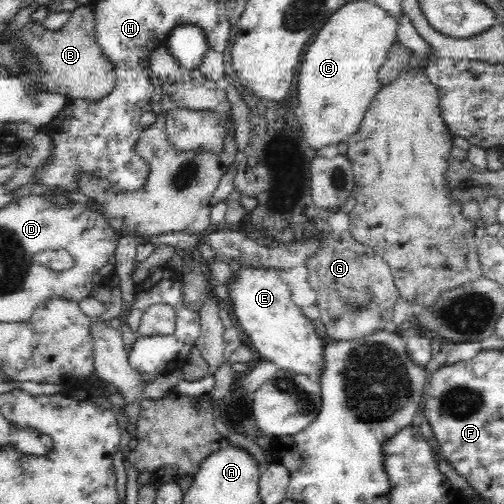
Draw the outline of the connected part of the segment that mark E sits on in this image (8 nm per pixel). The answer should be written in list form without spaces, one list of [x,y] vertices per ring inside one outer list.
[[[230,264],[232,269],[232,273],[234,273],[234,276],[232,276],[232,280],[230,280],[230,284],[226,285],[226,292],[228,293],[228,298],[222,300],[219,299],[219,301],[222,303],[222,305],[231,312],[231,316],[233,317],[233,320],[235,321],[235,324],[237,326],[240,326],[242,330],[244,331],[244,334],[248,336],[250,339],[250,344],[256,348],[256,355],[259,358],[262,359],[268,359],[274,361],[276,363],[277,368],[280,369],[286,369],[291,370],[299,375],[310,375],[310,379],[313,381],[318,381],[321,376],[321,368],[324,367],[325,360],[322,360],[322,357],[324,356],[324,350],[325,347],[325,339],[318,338],[316,336],[316,332],[314,331],[314,326],[312,326],[311,321],[304,315],[303,311],[292,301],[292,292],[290,291],[290,288],[288,287],[288,284],[281,278],[281,270],[277,270],[276,268],[242,268],[241,266],[236,266],[234,264]]]

